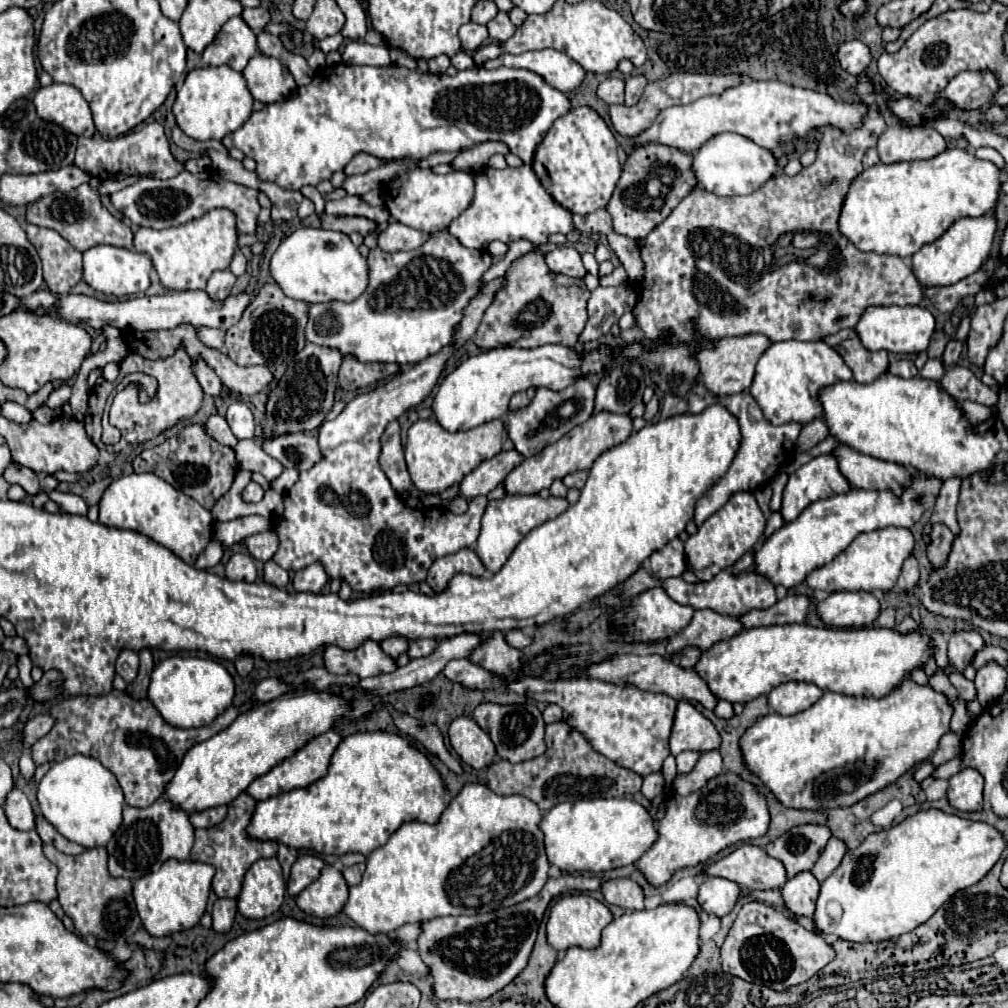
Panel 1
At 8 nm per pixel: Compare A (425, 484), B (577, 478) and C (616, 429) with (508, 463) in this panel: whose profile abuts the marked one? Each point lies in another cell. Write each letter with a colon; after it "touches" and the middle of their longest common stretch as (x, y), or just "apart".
A: touches (478, 465)
B: apart
C: touches (512, 470)

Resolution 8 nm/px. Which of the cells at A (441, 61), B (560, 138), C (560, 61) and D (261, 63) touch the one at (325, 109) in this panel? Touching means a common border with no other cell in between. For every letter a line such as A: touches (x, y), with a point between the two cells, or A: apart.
A: touches (437, 74)
B: touches (545, 134)
C: touches (528, 70)
D: touches (284, 99)

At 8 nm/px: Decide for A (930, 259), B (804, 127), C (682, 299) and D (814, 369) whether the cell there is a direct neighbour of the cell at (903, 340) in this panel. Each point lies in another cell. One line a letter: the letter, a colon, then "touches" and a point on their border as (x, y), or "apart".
A: apart
B: apart
C: touches (884, 307)
D: apart

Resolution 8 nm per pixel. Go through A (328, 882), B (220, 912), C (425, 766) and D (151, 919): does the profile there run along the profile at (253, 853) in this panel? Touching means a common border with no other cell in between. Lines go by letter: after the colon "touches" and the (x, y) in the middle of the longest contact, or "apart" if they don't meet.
A: apart
B: touches (227, 897)
C: touches (255, 838)
D: touches (207, 863)

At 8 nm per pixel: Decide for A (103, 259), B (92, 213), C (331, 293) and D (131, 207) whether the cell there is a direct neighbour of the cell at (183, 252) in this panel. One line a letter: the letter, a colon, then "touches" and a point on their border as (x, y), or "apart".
A: touches (148, 256)
B: touches (133, 240)
C: apart
D: touches (198, 218)

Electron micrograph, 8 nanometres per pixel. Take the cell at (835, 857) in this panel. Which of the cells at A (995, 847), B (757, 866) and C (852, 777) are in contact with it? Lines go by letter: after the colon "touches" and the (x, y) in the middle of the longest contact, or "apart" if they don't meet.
A: touches (835, 868)
B: apart
C: apart

